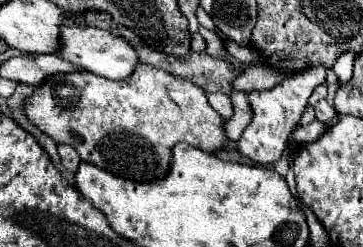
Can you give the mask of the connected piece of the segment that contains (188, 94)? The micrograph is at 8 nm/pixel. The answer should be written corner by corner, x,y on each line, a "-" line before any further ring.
138,63
134,73
122,81
104,79
88,71
52,75
24,101
24,115
34,127
54,139
54,143
72,145
82,161
132,181
154,181
164,177
170,163
170,149
178,141
196,145
208,153
214,153
228,143
222,133
224,119
210,107
204,91
198,85
194,85
190,79
174,77
144,63

